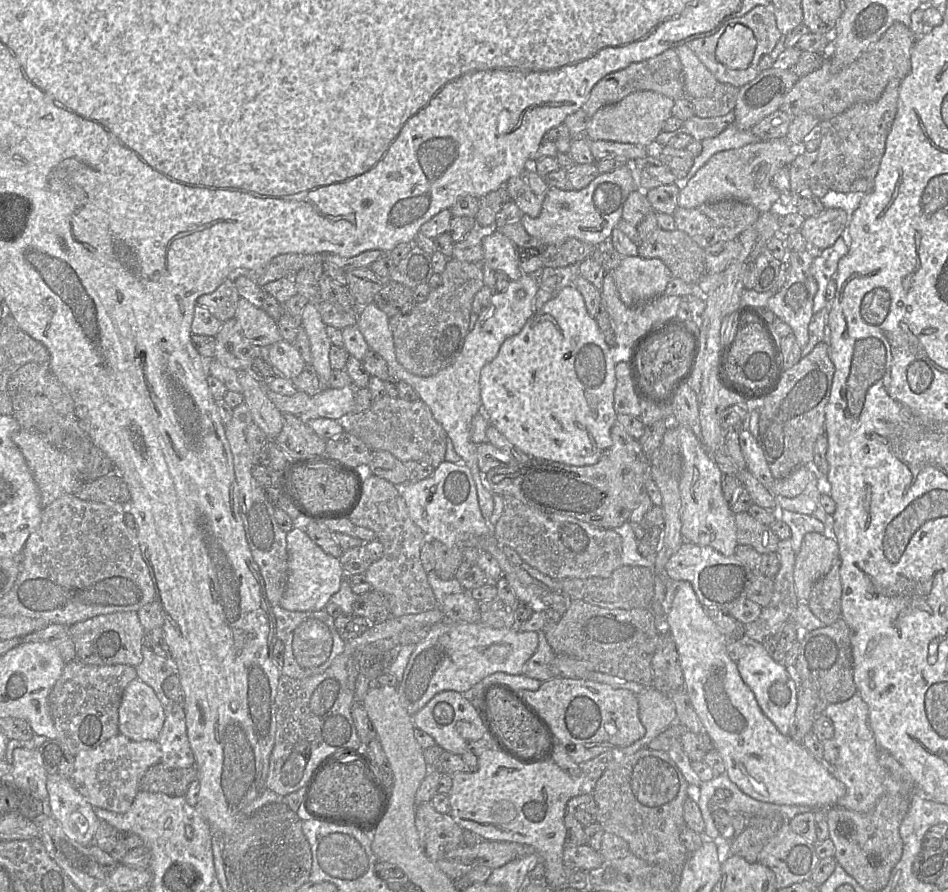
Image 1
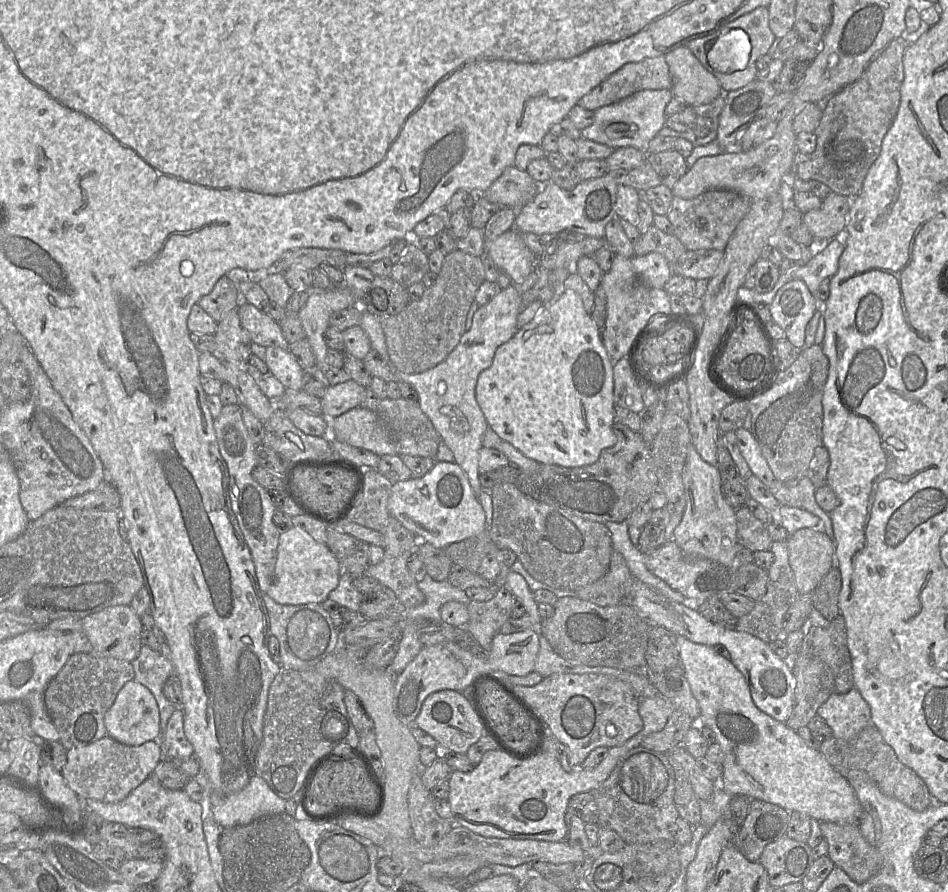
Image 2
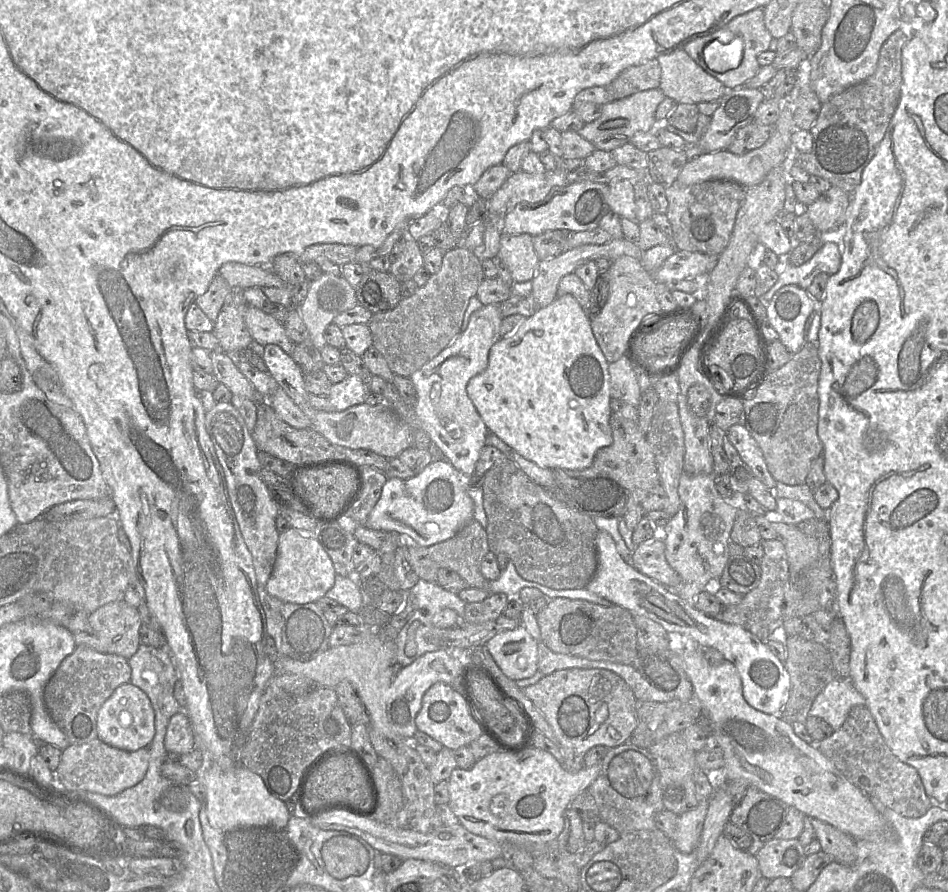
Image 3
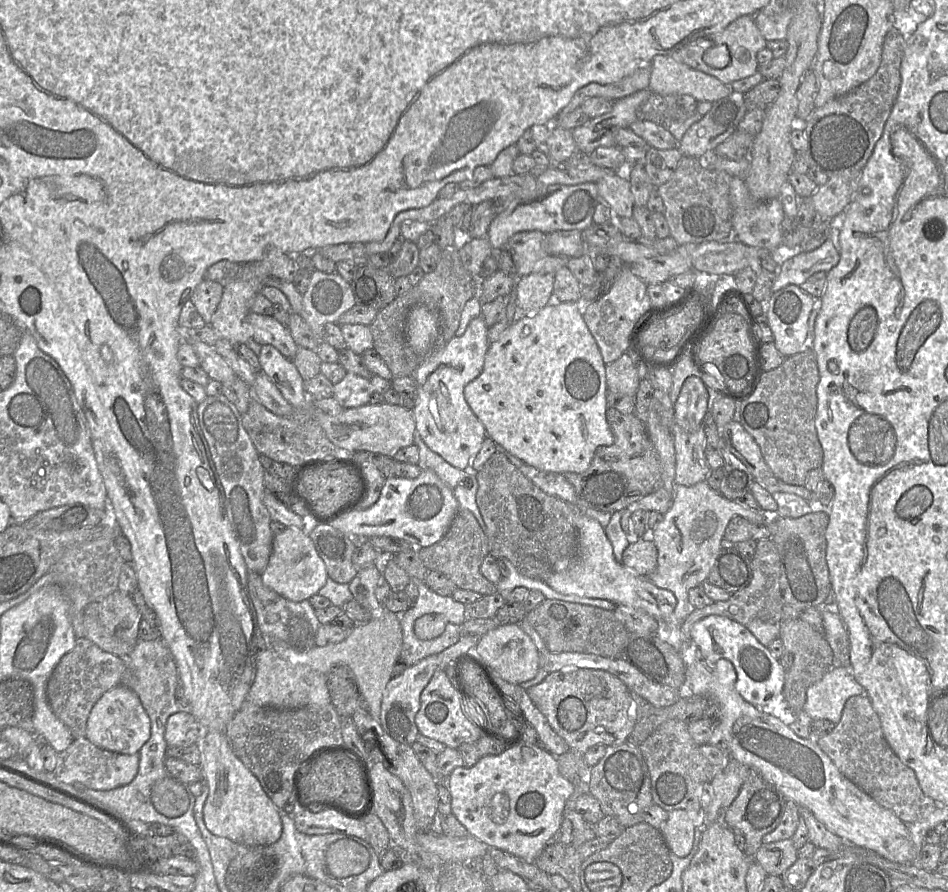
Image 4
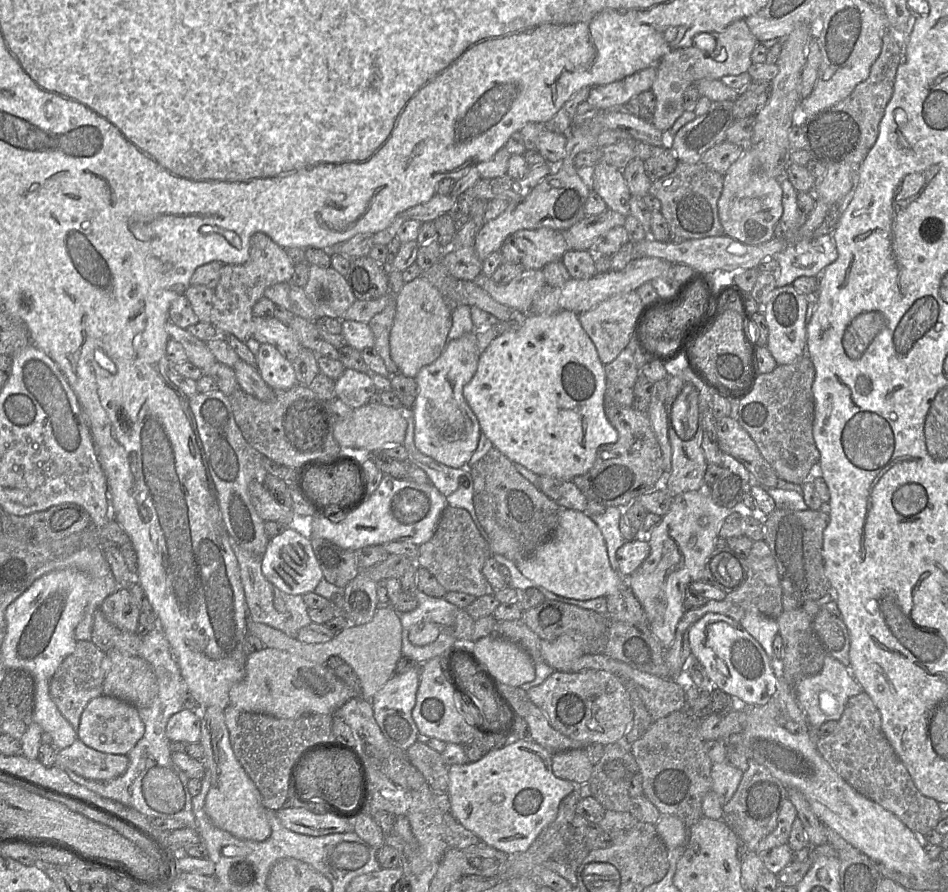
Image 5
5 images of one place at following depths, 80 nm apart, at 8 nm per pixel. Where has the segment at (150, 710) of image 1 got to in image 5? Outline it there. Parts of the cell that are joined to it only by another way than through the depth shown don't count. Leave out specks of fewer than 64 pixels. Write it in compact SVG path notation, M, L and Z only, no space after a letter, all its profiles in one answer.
M99 695L93 698L84 708L77 738L86 746L109 754L128 755L145 733L145 725L140 718L139 710L121 699Z

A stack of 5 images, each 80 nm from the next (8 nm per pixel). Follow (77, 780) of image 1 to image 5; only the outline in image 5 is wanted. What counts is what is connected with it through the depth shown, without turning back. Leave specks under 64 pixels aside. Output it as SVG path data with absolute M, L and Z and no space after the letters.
M77 738L69 747L58 750L55 765L89 780L108 781L126 772L129 759L127 755L97 751Z

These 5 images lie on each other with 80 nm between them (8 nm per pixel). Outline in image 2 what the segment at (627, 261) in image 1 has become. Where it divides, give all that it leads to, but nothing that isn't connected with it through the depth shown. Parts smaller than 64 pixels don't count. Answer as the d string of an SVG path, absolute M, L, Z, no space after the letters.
M651 252L631 258L633 269L641 283L651 288L663 289L673 275L672 266L660 253Z

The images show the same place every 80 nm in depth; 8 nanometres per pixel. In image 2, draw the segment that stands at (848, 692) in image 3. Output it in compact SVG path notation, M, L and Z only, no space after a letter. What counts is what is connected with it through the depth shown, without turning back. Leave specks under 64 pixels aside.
M856 687L845 694L832 693L818 708L817 715L831 727L833 737L846 741L873 724L870 707Z

